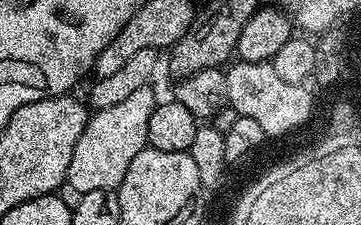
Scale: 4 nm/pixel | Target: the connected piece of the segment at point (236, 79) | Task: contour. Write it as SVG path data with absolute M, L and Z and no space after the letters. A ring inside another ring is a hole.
M239 59L226 70L226 74L228 106L235 109L240 117L254 119L267 134L279 134L307 116L307 93L303 93L303 89L291 89L291 83L285 83L285 79L279 78L277 71L273 71L270 61L245 62Z

